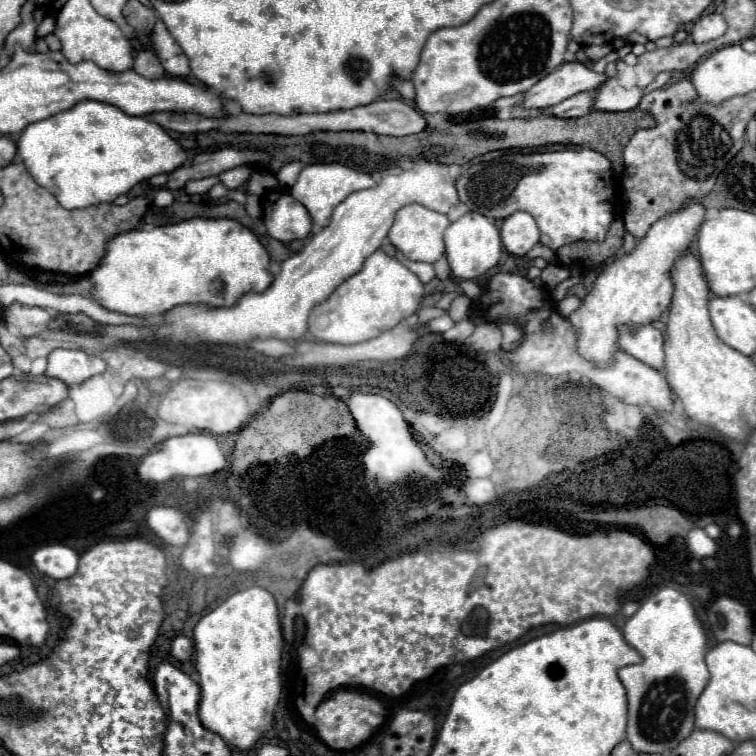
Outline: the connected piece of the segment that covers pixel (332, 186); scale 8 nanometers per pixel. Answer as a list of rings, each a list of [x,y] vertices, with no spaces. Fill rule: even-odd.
[[[315,163],[310,164],[299,173],[299,179],[297,183],[293,185],[291,189],[291,195],[301,201],[307,209],[309,209],[309,215],[313,217],[313,223],[319,225],[319,227],[325,227],[331,219],[331,213],[333,209],[353,191],[359,191],[359,189],[369,189],[373,185],[378,183],[378,171],[374,174],[361,173],[361,171],[355,171],[347,165],[341,165],[339,163]]]

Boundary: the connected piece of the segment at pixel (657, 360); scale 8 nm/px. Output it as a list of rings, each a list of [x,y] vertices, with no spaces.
[[[621,325],[617,345],[645,365],[659,371],[663,369],[663,333],[659,329],[653,329],[651,325]]]

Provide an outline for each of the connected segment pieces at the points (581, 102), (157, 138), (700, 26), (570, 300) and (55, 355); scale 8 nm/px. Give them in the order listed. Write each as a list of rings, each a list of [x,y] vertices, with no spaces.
[[[579,93],[579,95],[573,95],[565,101],[561,101],[559,105],[551,107],[549,113],[555,115],[555,117],[583,117],[587,115],[591,109],[593,109],[593,97],[595,93]]]
[[[81,101],[49,119],[27,125],[17,141],[17,155],[25,163],[31,177],[41,187],[51,191],[65,209],[111,203],[141,181],[159,173],[175,171],[187,159],[179,143],[175,143],[157,123],[147,117],[129,117],[115,105],[107,105],[101,101]]]
[[[707,13],[693,23],[691,39],[697,43],[707,43],[721,37],[727,31],[727,23],[721,13]]]
[[[567,295],[565,299],[561,299],[559,303],[557,303],[557,309],[559,309],[559,313],[561,315],[571,315],[573,311],[577,311],[581,307],[581,297],[577,297],[577,295]]]
[[[55,349],[47,359],[45,375],[61,379],[67,385],[77,385],[93,375],[103,373],[105,369],[105,361],[95,355],[87,355],[75,349]]]

